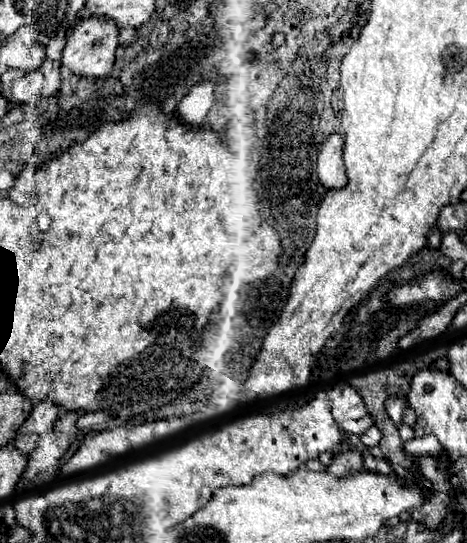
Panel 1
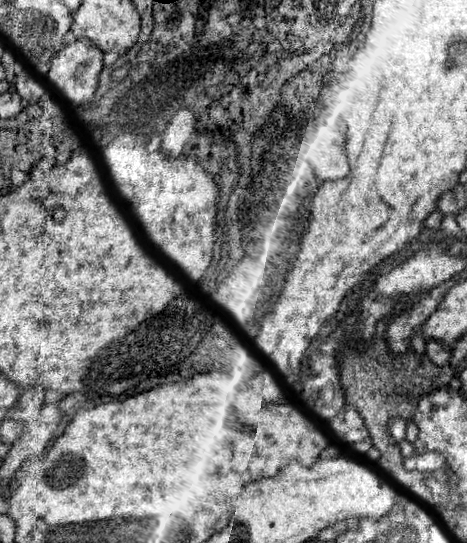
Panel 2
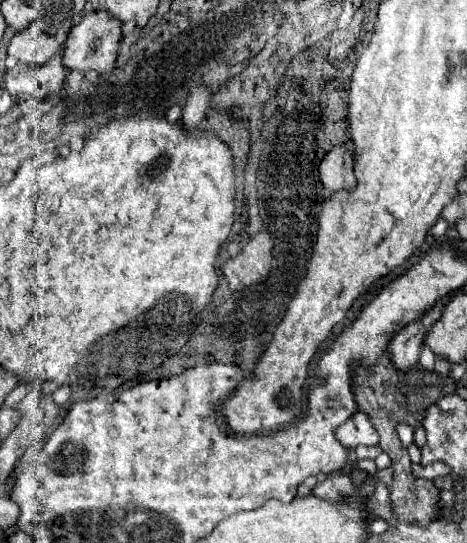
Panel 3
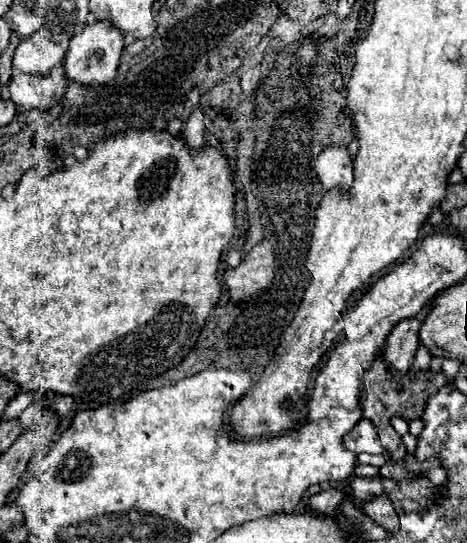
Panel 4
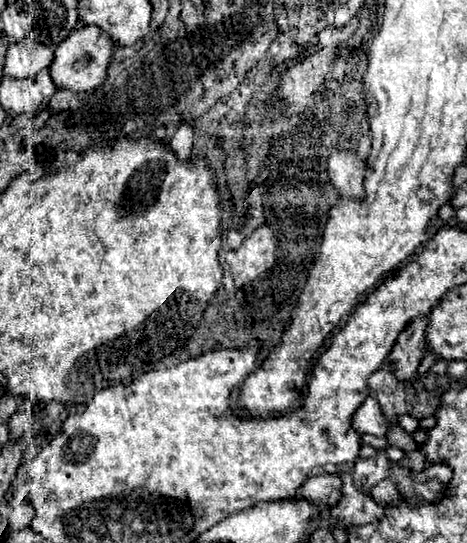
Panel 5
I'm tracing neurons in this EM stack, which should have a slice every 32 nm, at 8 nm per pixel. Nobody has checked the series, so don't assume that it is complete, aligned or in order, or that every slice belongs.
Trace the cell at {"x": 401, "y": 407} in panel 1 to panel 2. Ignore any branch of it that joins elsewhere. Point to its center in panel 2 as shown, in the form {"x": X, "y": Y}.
{"x": 398, "y": 428}

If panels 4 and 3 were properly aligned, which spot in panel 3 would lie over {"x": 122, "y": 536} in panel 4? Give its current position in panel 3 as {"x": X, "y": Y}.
{"x": 118, "y": 528}

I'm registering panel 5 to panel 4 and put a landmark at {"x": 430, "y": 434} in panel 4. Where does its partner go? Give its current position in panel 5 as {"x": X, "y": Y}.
{"x": 440, "y": 431}

